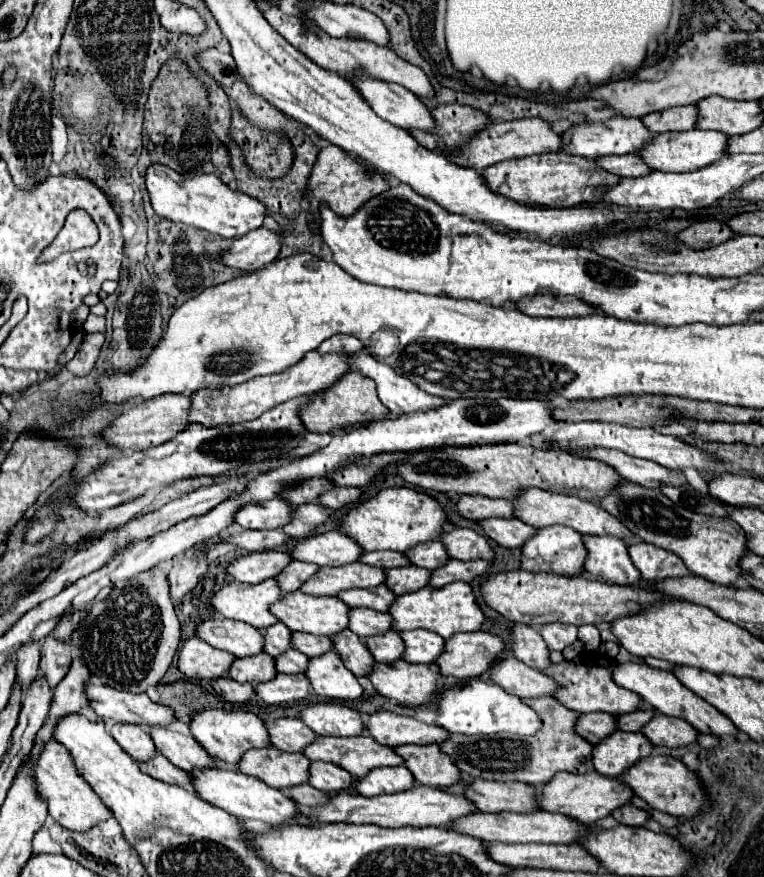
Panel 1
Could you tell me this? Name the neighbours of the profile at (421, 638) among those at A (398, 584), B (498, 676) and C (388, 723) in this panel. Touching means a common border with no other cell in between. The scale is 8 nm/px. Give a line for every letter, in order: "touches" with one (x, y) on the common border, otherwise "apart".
A: apart
B: apart
C: apart

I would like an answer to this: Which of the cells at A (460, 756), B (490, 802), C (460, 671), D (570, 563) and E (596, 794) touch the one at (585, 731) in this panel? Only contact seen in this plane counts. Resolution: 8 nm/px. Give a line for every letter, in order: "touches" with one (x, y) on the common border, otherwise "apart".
A: touches (579, 735)
B: apart
C: apart
D: apart
E: apart

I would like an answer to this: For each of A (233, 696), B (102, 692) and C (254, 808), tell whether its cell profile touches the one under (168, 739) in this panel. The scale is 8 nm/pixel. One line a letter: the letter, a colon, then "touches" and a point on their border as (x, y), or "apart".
A: apart
B: touches (157, 725)
C: touches (204, 766)

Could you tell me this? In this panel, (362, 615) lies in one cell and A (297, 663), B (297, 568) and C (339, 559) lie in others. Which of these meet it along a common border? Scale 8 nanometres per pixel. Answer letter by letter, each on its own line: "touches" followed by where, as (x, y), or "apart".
A: apart
B: apart
C: apart

